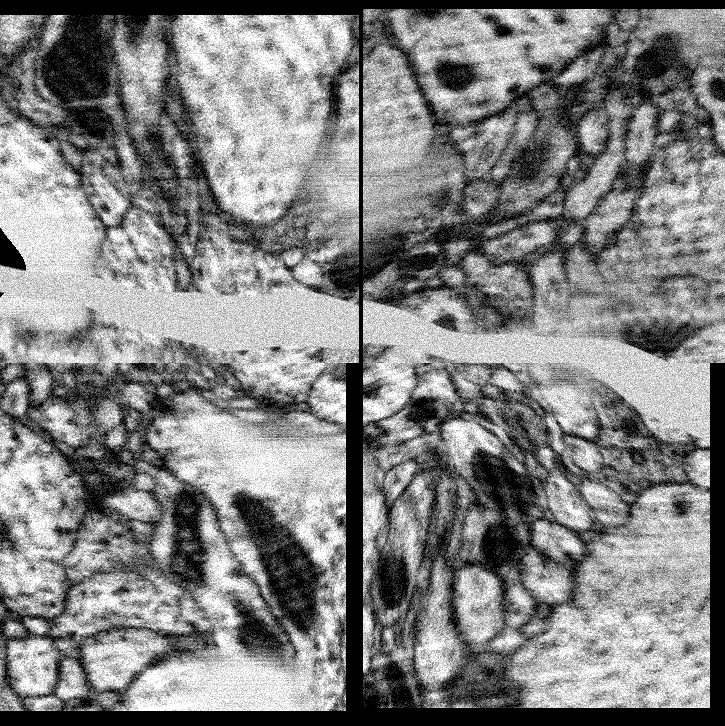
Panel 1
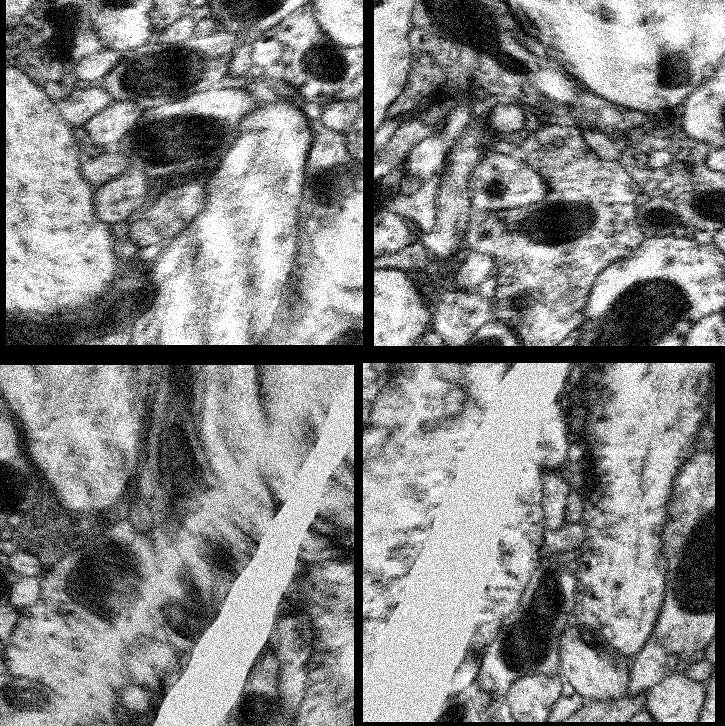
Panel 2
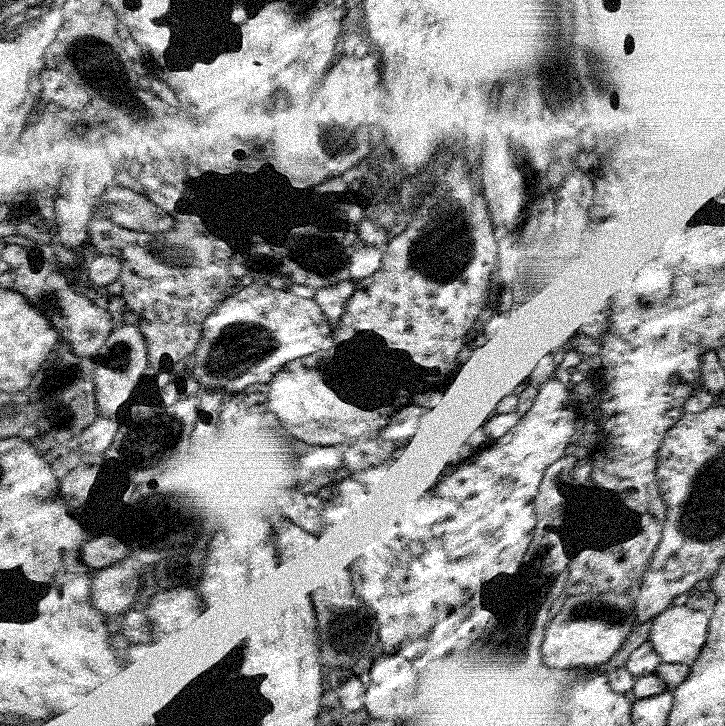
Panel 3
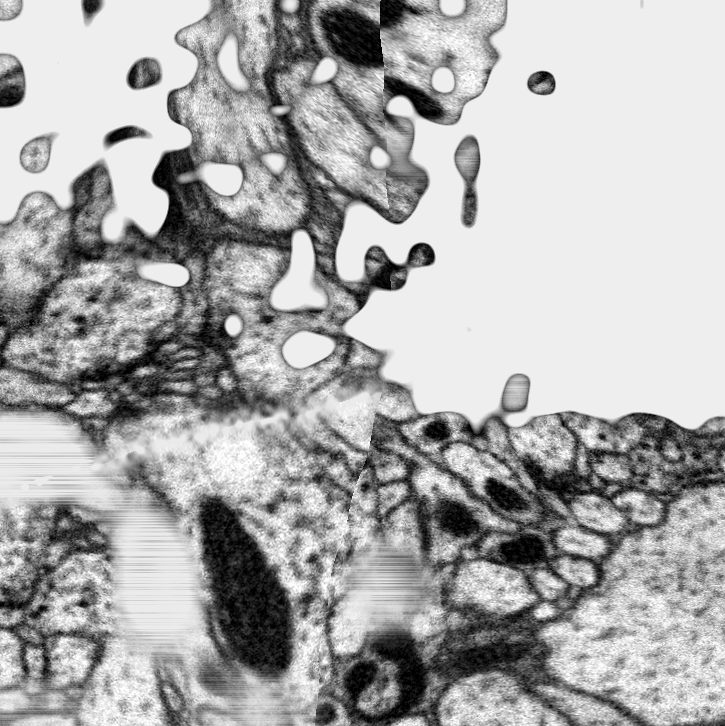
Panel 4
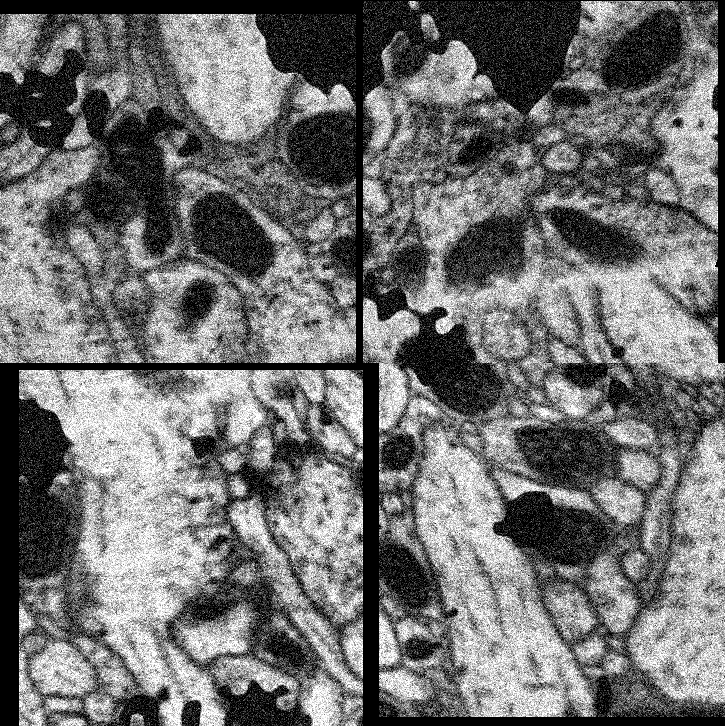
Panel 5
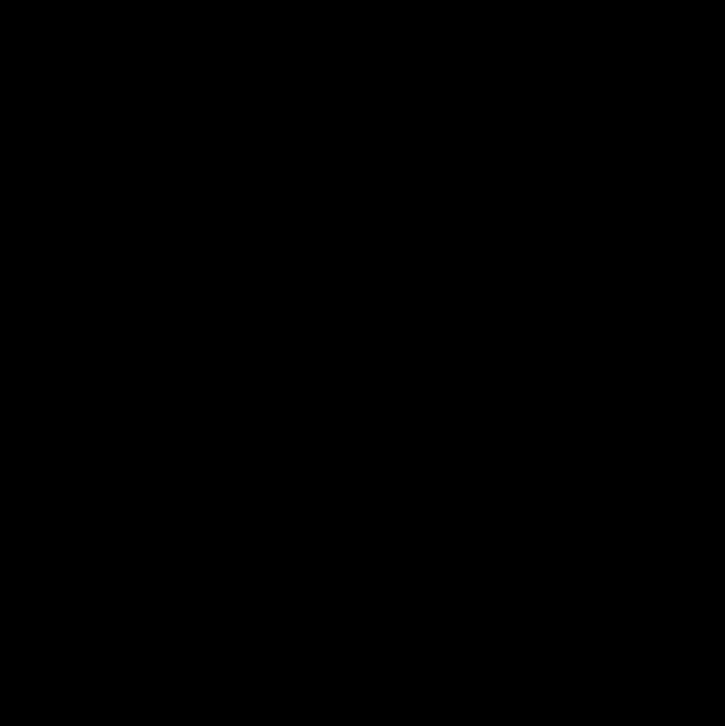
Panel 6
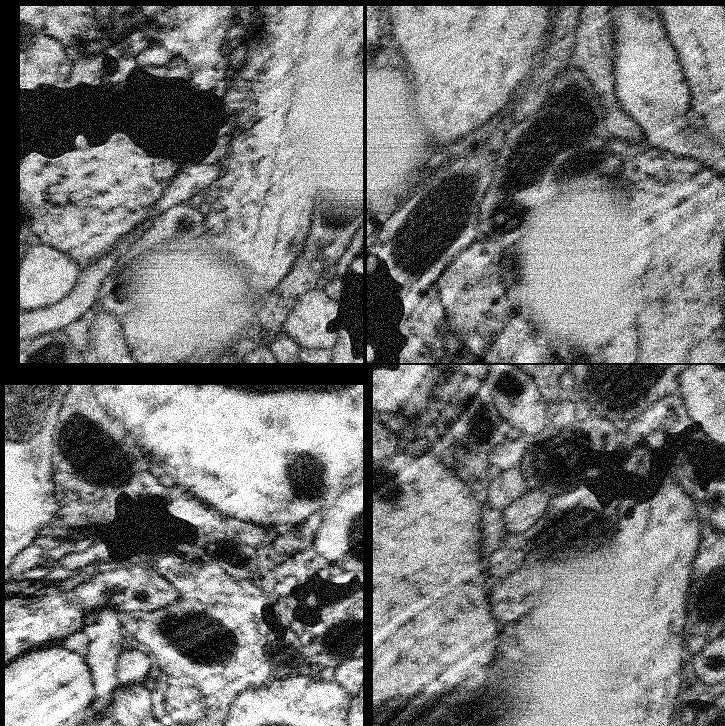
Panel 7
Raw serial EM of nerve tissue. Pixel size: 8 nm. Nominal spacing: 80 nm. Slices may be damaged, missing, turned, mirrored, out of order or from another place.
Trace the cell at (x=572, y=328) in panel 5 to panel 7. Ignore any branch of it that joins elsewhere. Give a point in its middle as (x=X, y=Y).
(x=132, y=665)

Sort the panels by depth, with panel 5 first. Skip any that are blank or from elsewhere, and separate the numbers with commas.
5, 7, 2, 3, 1, 4

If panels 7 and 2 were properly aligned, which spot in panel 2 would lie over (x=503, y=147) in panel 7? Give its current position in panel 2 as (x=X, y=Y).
(x=149, y=515)

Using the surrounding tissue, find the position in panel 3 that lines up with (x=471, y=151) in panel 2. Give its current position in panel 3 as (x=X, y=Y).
(x=90, y=179)

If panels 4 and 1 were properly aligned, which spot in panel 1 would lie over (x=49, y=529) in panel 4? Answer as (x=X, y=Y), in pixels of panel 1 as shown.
(x=72, y=535)

